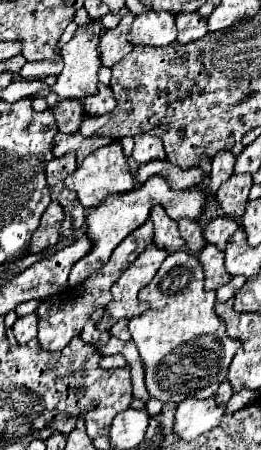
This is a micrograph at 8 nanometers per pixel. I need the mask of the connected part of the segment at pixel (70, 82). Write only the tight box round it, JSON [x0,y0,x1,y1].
[41,20,101,100]

